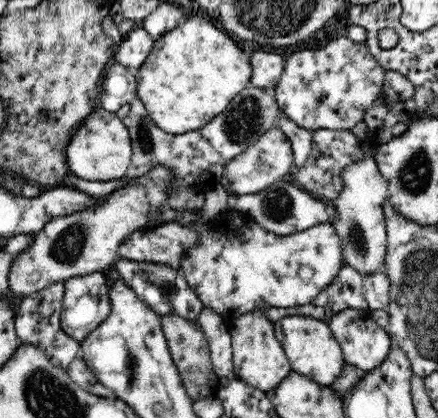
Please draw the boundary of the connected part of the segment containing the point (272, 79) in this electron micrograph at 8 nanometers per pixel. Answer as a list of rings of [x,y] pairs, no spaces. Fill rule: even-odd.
[[[254,52],[252,54],[252,68],[250,84],[258,88],[268,88],[271,90],[282,76],[286,61],[280,55],[269,52]]]

